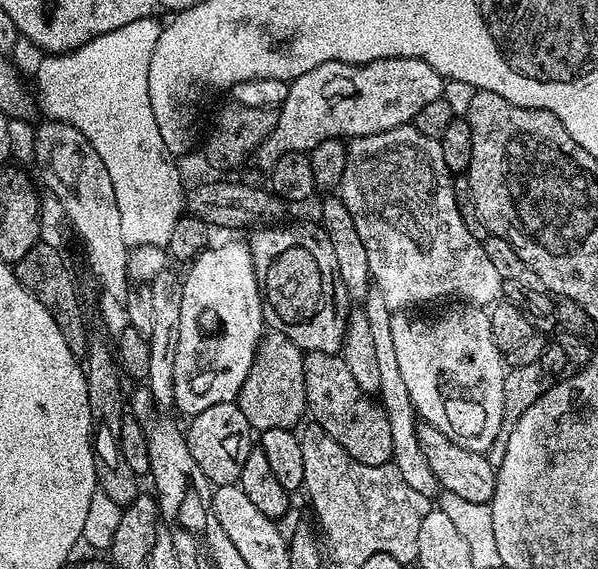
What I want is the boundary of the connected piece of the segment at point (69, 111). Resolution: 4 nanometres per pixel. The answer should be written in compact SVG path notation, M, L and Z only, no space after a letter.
M153 16L129 22L129 26L117 26L117 30L101 34L72 52L44 55L33 77L38 111L47 120L59 120L62 124L81 130L81 134L89 138L93 150L101 154L101 162L105 162L105 170L109 170L109 179L113 181L113 194L117 194L121 238L125 238L131 248L153 246L166 249L173 226L185 212L185 192L177 192L175 188L175 179L181 174L169 176L172 170L155 172L151 168L151 160L155 160L159 154L169 154L161 152L167 147L165 142L161 142L161 130L157 130L157 118L153 118L153 106L149 106L149 58L153 58L153 46L157 46L160 31L160 21Z

